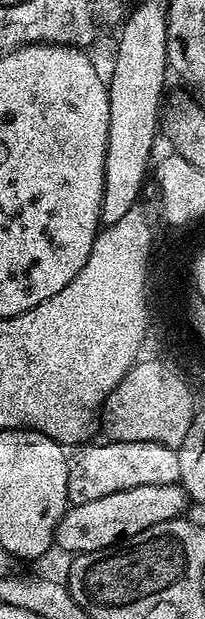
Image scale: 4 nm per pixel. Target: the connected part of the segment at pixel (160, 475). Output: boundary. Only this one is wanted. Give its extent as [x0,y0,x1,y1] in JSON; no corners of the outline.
[67,441,179,505]

